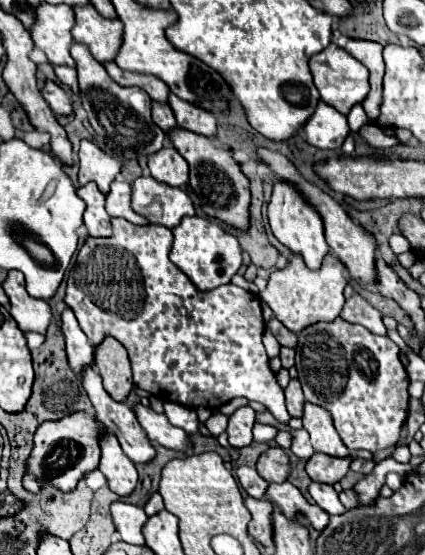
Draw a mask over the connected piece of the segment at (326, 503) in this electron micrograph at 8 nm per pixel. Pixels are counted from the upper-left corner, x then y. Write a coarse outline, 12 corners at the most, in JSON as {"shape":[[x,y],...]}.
{"shape":[[311,483],[313,501],[329,515],[347,509],[331,485]]}

